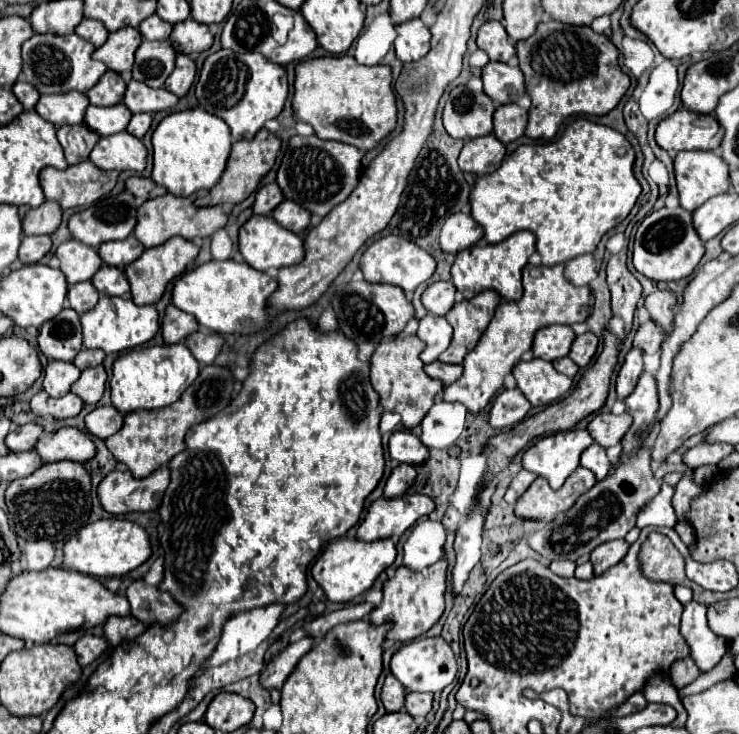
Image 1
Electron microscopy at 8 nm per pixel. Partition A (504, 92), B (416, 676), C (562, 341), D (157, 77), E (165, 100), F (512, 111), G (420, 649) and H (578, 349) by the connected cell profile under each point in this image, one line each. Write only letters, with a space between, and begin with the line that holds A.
A
B G
C
D
E
F
H

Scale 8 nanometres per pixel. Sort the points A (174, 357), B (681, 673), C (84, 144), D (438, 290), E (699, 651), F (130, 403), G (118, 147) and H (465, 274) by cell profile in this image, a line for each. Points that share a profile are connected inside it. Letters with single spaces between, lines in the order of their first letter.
A F
B
C
D
E
G
H

